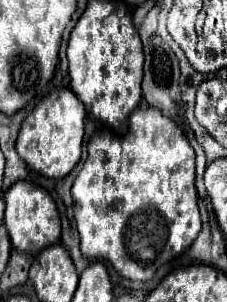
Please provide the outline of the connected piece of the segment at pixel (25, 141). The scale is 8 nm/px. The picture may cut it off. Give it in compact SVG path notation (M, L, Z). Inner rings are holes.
M66 87L52 89L36 107L34 111L22 121L18 139L16 139L16 151L22 157L22 161L34 169L36 173L50 177L50 179L62 179L66 177L80 161L82 153L82 137L84 137L84 117L86 109L78 97Z

